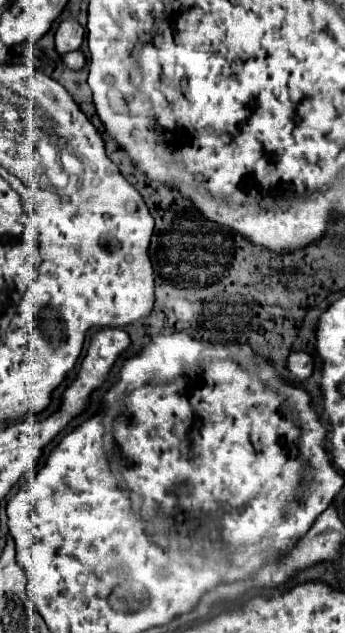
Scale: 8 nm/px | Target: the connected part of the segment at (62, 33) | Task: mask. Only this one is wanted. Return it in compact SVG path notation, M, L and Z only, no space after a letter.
M64 19L56 33L54 33L54 43L56 43L56 51L58 53L66 53L66 51L74 51L74 49L80 49L84 41L84 29L78 21L70 21L70 19Z

